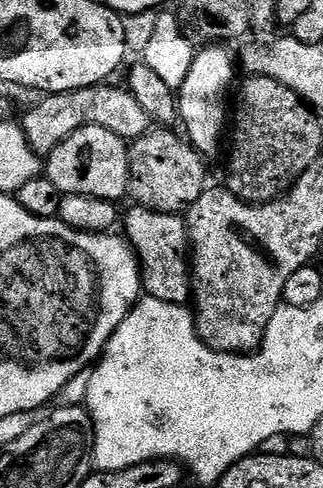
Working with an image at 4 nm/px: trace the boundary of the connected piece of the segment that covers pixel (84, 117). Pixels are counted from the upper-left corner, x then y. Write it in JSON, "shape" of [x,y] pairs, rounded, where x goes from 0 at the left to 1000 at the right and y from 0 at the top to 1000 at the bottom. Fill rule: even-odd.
{"shape":[[[316,170],[136,197],[130,209],[96,221],[65,244],[68,264],[102,311],[121,322],[146,322],[183,293],[257,260],[331,260],[331,268],[356,268],[356,277],[390,285],[421,285],[461,270],[467,250],[455,227],[430,219],[418,195],[406,195],[396,180],[375,176],[372,182],[350,172]]]}

